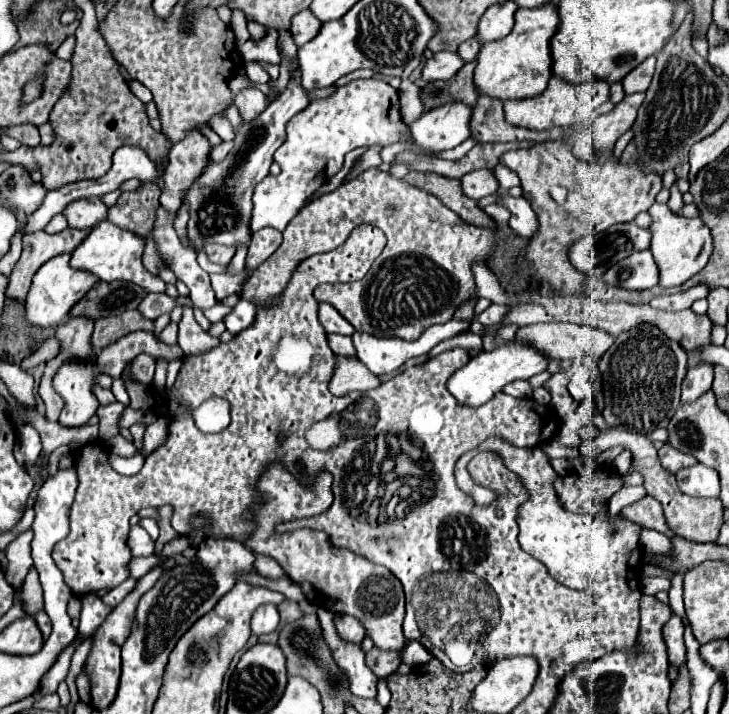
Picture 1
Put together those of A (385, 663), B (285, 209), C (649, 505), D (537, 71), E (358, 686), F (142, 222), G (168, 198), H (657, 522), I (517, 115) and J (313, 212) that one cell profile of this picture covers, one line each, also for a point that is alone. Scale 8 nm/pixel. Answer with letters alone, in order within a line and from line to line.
A
B
C H
D
E
F
G
I
J

